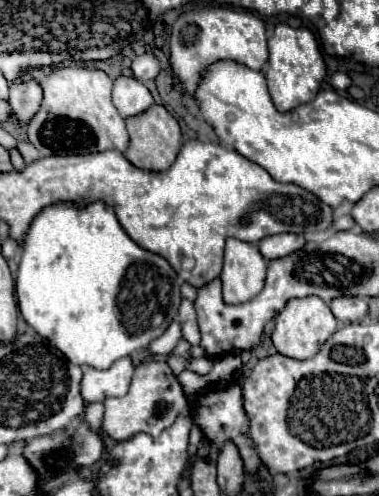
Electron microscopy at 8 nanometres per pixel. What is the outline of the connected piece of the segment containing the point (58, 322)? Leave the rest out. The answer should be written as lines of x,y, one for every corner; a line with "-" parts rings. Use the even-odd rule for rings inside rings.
74,201
54,203
44,207
32,221
24,241
22,259
16,277
16,295
20,313
28,325
40,335
46,335
56,349
62,349
76,365
108,369
114,361
132,355
136,349
146,349
148,343
160,337
178,313
182,279
170,263
140,245
136,245
122,229
116,213
102,201
76,205
-
152,319
164,319
154,327

